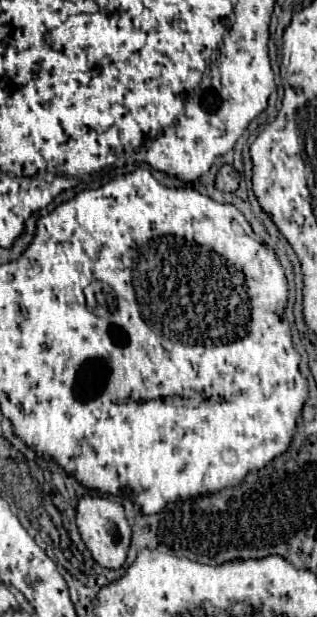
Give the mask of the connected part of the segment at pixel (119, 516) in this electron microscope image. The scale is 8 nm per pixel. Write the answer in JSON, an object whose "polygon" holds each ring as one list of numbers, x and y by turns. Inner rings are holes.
{"polygon":[[81,496,77,502,77,528,87,550,93,554,99,566,103,568,123,566,131,542,131,528,119,502,113,502,103,496]]}

